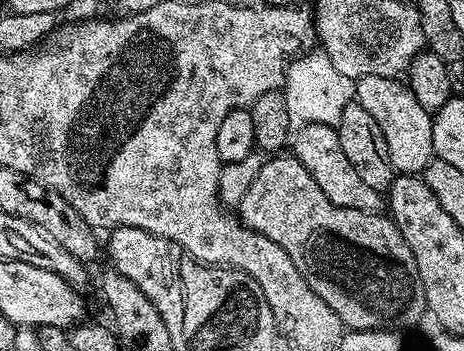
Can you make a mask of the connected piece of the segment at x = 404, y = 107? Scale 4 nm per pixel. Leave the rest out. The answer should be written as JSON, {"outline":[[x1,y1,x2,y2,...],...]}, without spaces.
{"outline":[[361,77,355,80,355,97,354,99,361,106,365,106,365,110,369,110,369,114,373,114,377,126,381,126,381,134,385,134,385,146,389,146,389,158,393,162,396,173,399,174,421,174,431,163,435,156,433,150,433,119,432,113,425,110,425,106,421,106,421,102,417,102,417,98,413,98,410,88,402,79,393,77]]}

